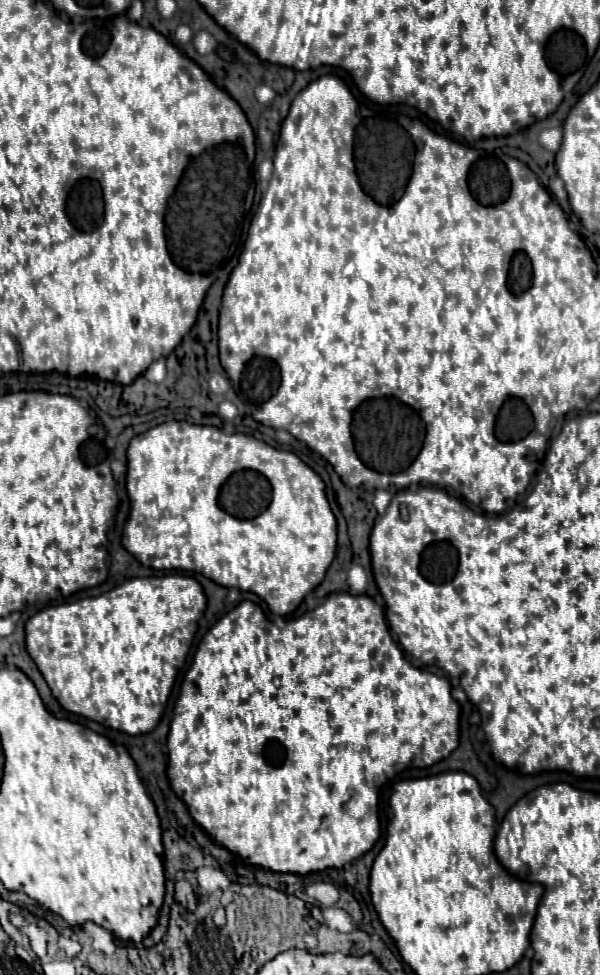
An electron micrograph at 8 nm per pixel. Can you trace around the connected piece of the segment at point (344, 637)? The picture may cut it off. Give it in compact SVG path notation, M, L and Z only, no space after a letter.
M332 593L328 599L298 619L276 623L266 619L264 611L252 601L244 601L226 613L200 641L192 667L186 673L180 689L180 697L174 705L174 717L168 731L168 781L174 793L186 803L190 817L200 825L210 839L226 847L230 853L240 855L246 863L274 871L306 875L324 869L340 869L348 861L364 855L380 837L378 823L378 787L398 777L406 769L430 767L446 759L458 747L458 713L460 707L448 693L450 683L446 677L438 677L416 669L394 643L384 611L366 595Z

